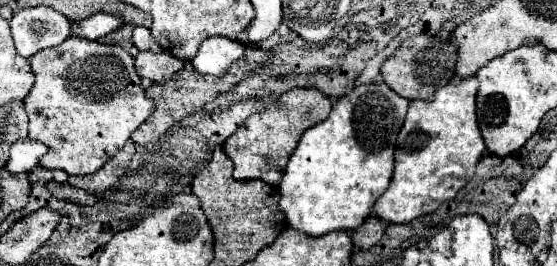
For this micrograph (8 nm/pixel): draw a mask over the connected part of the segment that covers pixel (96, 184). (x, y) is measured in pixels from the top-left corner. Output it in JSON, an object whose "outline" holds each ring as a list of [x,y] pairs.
{"outline":[[[129,141],[113,159],[109,159],[101,171],[93,173],[93,175],[85,175],[85,177],[69,177],[69,185],[73,187],[79,187],[79,189],[85,189],[87,193],[103,193],[107,189],[111,189],[117,179],[125,173],[131,157],[133,157],[133,151],[135,151],[135,145],[133,141]]]}

